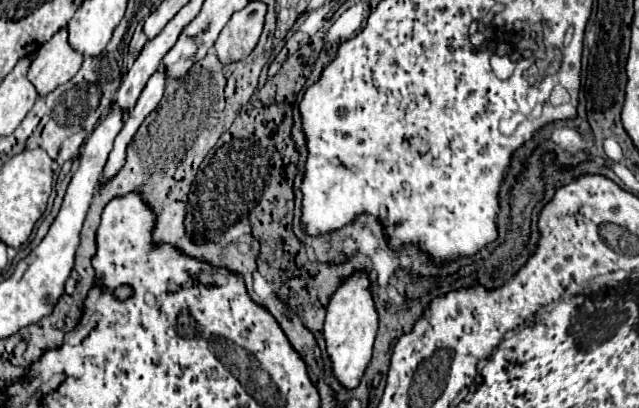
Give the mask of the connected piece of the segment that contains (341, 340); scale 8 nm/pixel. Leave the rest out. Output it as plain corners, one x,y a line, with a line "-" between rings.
364,272
348,278
332,296
328,304
328,314
324,322
324,340
326,340
326,352
332,360
332,376
346,388
354,390
364,370
370,364
372,356
372,344
378,328
378,314
374,310
374,300
370,292
370,280

